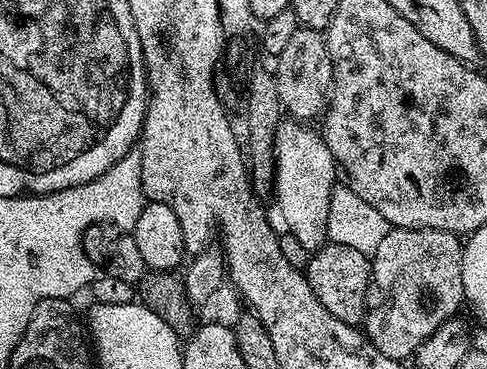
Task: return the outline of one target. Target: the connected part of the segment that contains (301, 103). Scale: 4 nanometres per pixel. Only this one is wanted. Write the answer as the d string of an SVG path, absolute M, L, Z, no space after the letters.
M300 26L286 49L275 56L274 63L278 97L283 110L297 121L312 121L308 119L315 115L316 118L323 116L332 90L332 62L325 32Z

